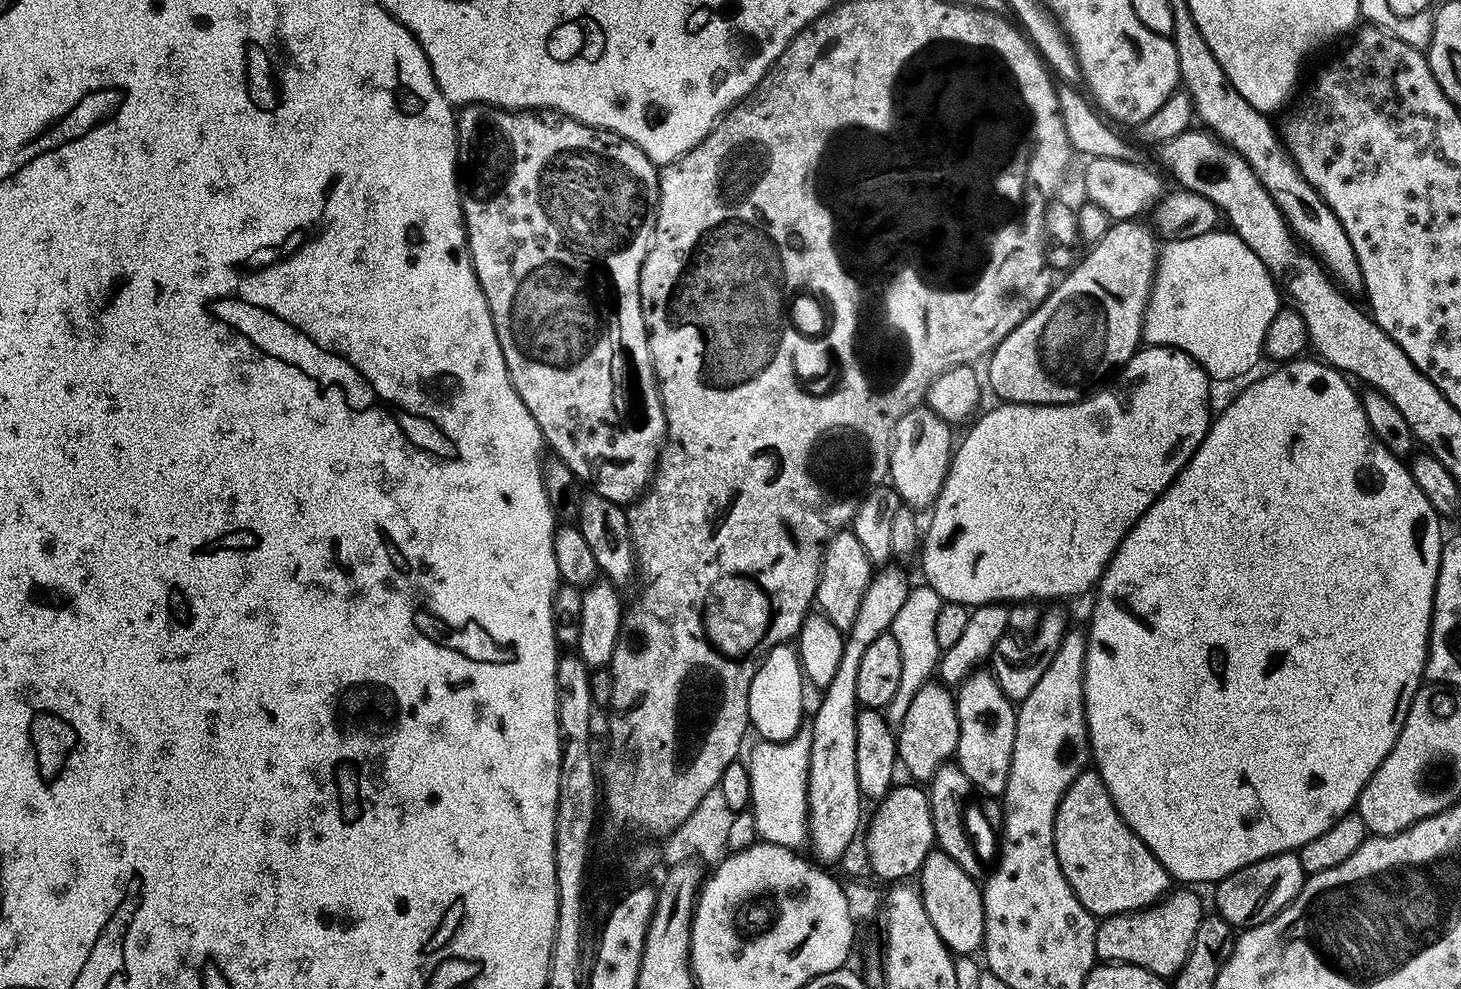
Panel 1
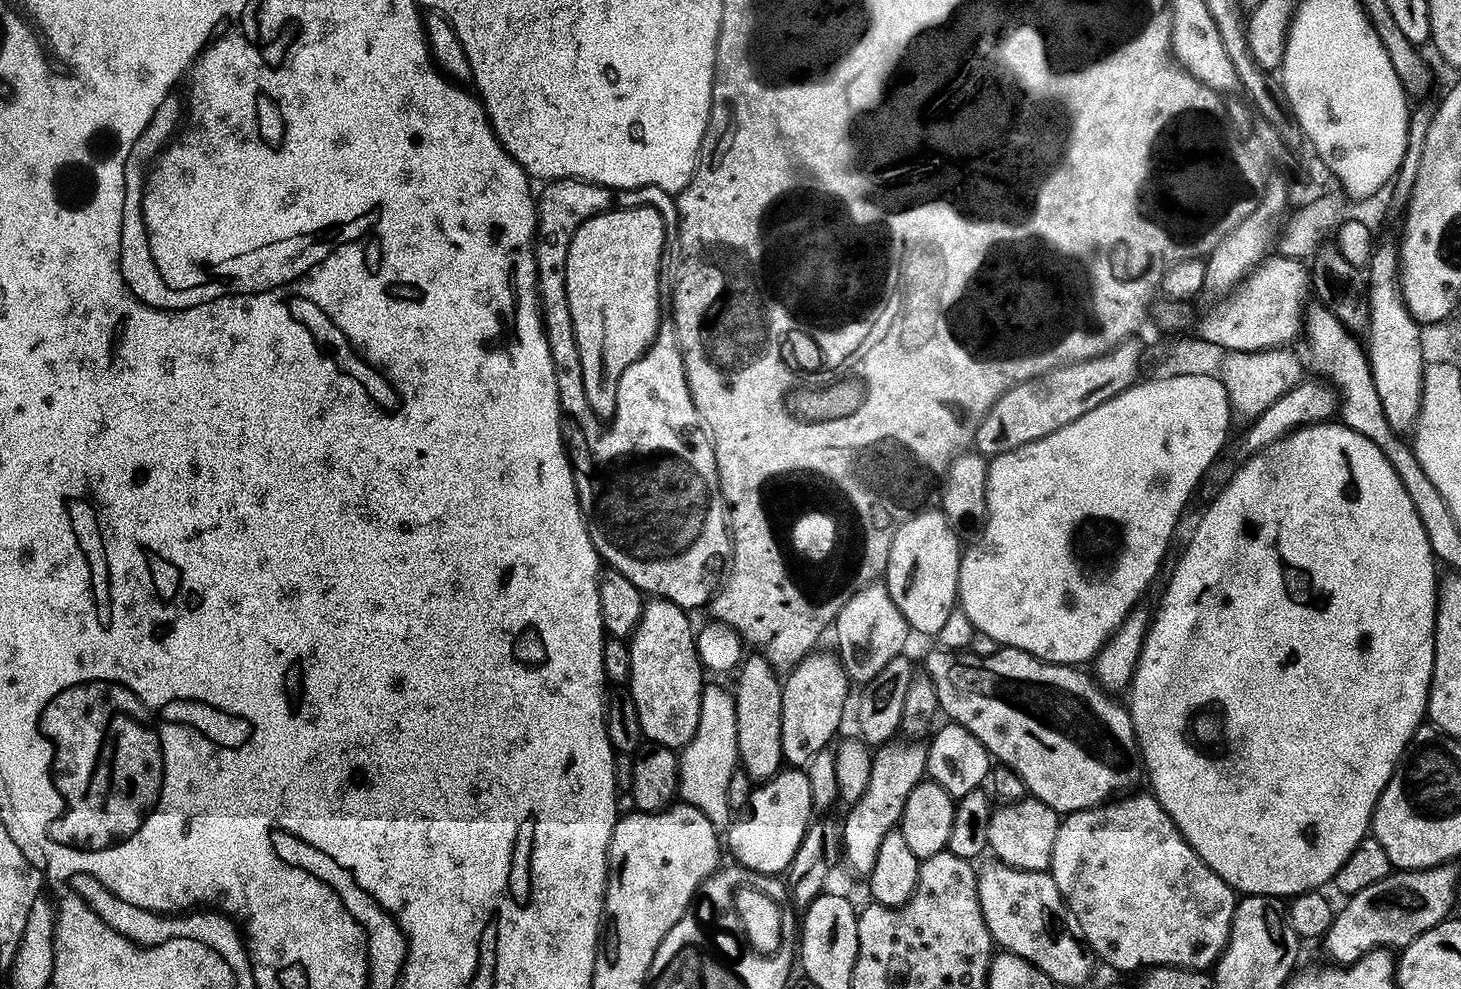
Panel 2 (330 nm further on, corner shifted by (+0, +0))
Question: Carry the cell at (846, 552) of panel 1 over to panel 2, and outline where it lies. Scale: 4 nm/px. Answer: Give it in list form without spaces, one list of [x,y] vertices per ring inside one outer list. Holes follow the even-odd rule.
[[[820,651],[809,652],[782,680],[782,754],[784,764],[793,768],[803,769],[811,764],[819,752],[837,739],[836,731],[848,704],[850,681],[839,655]]]

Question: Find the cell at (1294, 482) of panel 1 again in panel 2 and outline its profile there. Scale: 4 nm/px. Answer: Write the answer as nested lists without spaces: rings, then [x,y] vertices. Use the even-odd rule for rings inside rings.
[[[1321,422],[1318,424],[1306,424],[1302,428],[1296,428],[1289,432],[1280,440],[1276,440],[1268,448],[1262,448],[1259,452],[1251,453],[1247,457],[1248,461],[1233,474],[1228,480],[1228,485],[1213,498],[1208,504],[1208,509],[1200,516],[1200,521],[1196,524],[1196,529],[1192,532],[1192,537],[1188,540],[1188,545],[1184,548],[1184,553],[1180,556],[1180,561],[1172,568],[1172,577],[1168,580],[1168,585],[1164,588],[1164,593],[1160,596],[1160,605],[1151,617],[1148,633],[1144,636],[1144,645],[1140,651],[1140,657],[1132,673],[1132,704],[1130,711],[1132,714],[1132,725],[1136,731],[1136,743],[1140,745],[1140,759],[1143,771],[1146,773],[1146,780],[1152,783],[1150,787],[1151,795],[1156,797],[1158,803],[1166,810],[1166,814],[1176,824],[1176,829],[1186,838],[1186,842],[1218,874],[1226,883],[1237,893],[1249,896],[1275,896],[1277,898],[1291,898],[1299,892],[1310,892],[1323,889],[1324,883],[1335,881],[1338,870],[1350,854],[1362,842],[1364,837],[1369,835],[1372,822],[1372,812],[1376,809],[1378,798],[1390,782],[1394,774],[1396,764],[1404,755],[1410,738],[1416,733],[1425,719],[1428,710],[1428,691],[1432,685],[1432,671],[1434,670],[1434,626],[1436,625],[1436,589],[1438,587],[1438,561],[1432,555],[1430,538],[1426,538],[1426,530],[1422,526],[1422,518],[1418,518],[1418,510],[1414,510],[1414,502],[1410,494],[1406,494],[1406,486],[1398,478],[1394,466],[1358,430],[1347,428],[1343,422]]]

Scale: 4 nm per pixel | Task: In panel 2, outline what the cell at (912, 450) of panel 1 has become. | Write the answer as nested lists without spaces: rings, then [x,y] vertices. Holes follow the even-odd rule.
[[[938,508],[930,509],[923,509],[897,525],[892,535],[890,554],[887,555],[884,583],[891,598],[894,599],[894,604],[906,617],[909,627],[915,633],[918,631],[936,636],[958,602],[957,574],[960,572],[962,544],[959,544],[961,543],[959,535],[950,526],[943,512]]]

